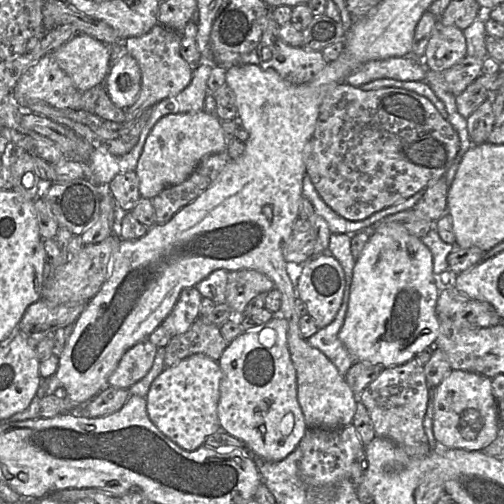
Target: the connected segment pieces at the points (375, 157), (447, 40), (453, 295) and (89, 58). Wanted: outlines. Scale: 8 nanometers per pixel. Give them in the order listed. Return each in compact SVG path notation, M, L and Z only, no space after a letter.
M341 83L320 105L304 163L321 199L343 218L361 221L444 176L459 147L457 132L425 97L401 88L362 91Z
M437 21L423 56L423 64L427 70L441 72L450 69L466 55L467 47L463 30Z
M454 285L441 290L436 303L436 313L453 321L461 321L463 326L486 328L499 325L501 317L488 302L469 298Z
M77 34L45 55L57 61L81 92L104 85L110 71L110 46L86 34Z

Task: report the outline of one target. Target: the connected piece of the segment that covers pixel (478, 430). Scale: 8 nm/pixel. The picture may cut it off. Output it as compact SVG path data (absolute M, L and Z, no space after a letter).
M452 369L435 387L433 433L446 448L481 451L494 440L499 427L498 409L489 377Z

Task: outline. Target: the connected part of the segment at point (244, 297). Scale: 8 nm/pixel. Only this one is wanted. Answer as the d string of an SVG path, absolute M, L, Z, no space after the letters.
M256 270L228 272L225 303L230 306L235 316L240 316L251 299L273 288L272 280Z

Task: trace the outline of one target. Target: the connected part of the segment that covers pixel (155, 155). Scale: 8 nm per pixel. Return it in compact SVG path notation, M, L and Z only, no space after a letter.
M205 111L169 114L158 120L147 137L135 170L139 179L141 197L153 199L164 189L183 183L204 157L226 151L229 142L224 137L221 123L222 121L216 115Z

